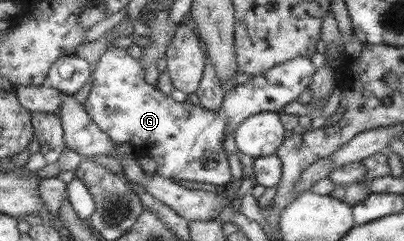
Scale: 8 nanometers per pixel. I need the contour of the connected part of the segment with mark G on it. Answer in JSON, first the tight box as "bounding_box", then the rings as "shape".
{"bounding_box":[84,48,317,185],"shape":[[[127,48],[107,49],[99,59],[94,69],[92,89],[84,103],[91,119],[109,134],[115,143],[130,143],[133,147],[146,148],[153,160],[157,163],[156,173],[165,179],[173,181],[195,181],[195,183],[207,183],[211,185],[225,185],[233,179],[231,165],[229,165],[229,153],[225,151],[225,131],[239,128],[245,119],[255,114],[266,111],[281,112],[285,105],[291,101],[297,101],[299,95],[305,89],[311,87],[313,78],[317,73],[310,57],[299,57],[287,61],[265,71],[264,74],[252,77],[249,83],[239,82],[232,91],[224,95],[221,107],[217,111],[204,109],[200,104],[193,105],[188,101],[175,101],[170,94],[159,91],[157,86],[149,85],[145,81],[145,68],[141,59],[134,59],[127,53]]]}

